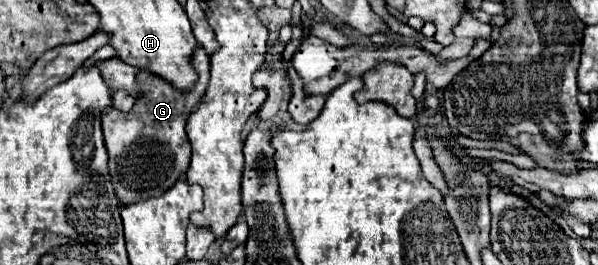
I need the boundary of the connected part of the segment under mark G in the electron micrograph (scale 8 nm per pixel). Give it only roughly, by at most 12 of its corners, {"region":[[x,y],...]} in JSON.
{"region":[[139,71],[139,97],[101,115],[121,205],[163,195],[187,173],[185,123],[209,83],[181,93]]}

